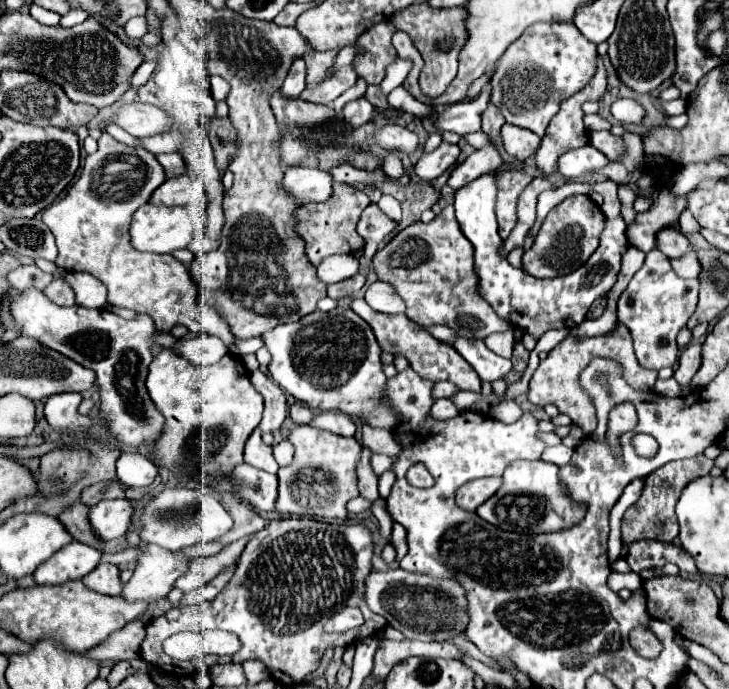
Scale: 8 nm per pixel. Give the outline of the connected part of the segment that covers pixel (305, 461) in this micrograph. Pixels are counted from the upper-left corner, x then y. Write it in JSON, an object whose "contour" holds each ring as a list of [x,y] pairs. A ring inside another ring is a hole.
{"contour":[[[297,425],[289,441],[295,447],[293,463],[283,467],[279,477],[279,497],[277,497],[277,513],[297,513],[325,519],[347,519],[347,501],[359,495],[355,465],[361,453],[361,443],[355,437],[335,435],[331,431],[315,429],[309,425]],[[305,467],[319,471],[301,471]]]}

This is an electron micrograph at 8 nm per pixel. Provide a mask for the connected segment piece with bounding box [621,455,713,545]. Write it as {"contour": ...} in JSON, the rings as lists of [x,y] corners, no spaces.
{"contour":[[[697,455],[691,459],[681,459],[681,461],[671,461],[665,467],[659,467],[657,471],[653,471],[653,475],[649,475],[645,479],[645,487],[643,493],[639,497],[637,503],[633,503],[623,519],[621,519],[621,535],[623,535],[623,543],[633,543],[639,539],[657,539],[657,541],[675,541],[679,535],[679,525],[677,525],[677,517],[675,517],[675,503],[681,495],[681,489],[697,479],[703,477],[711,471],[713,461],[707,459],[705,455]]]}

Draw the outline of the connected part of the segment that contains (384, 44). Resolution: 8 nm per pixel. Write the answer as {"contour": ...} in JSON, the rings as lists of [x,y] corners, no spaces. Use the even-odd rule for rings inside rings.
{"contour":[[[387,21],[377,27],[371,27],[369,33],[363,33],[363,51],[351,63],[353,71],[367,81],[367,85],[379,85],[385,77],[385,67],[397,59],[397,51],[391,43],[391,37],[397,29]]]}

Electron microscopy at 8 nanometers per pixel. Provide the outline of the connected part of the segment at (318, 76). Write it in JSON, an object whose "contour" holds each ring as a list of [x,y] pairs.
{"contour":[[[313,49],[313,55],[307,57],[307,77],[305,77],[305,85],[315,85],[321,83],[325,77],[325,69],[331,67],[333,57],[337,55],[337,51],[327,51],[327,53],[319,53]]]}

